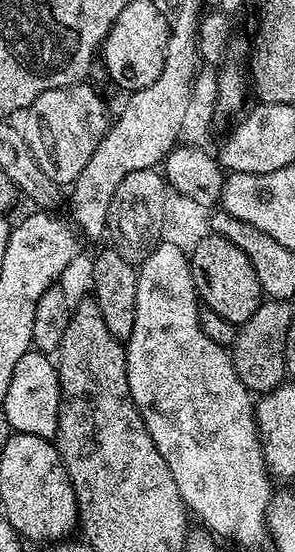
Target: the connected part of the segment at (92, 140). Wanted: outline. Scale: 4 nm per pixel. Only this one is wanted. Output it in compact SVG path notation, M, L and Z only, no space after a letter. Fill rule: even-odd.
M79 82L56 90L44 90L44 94L37 96L24 112L24 117L26 116L24 131L28 150L32 150L32 158L36 158L40 170L48 174L48 178L52 178L52 182L56 182L59 186L73 185L74 180L80 178L80 170L88 166L88 158L92 158L96 146L104 138L112 123L112 112L106 109L101 94L86 83Z

